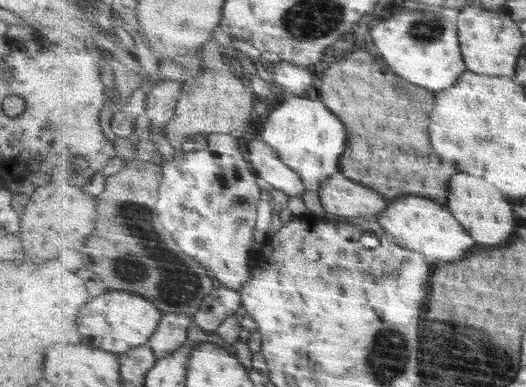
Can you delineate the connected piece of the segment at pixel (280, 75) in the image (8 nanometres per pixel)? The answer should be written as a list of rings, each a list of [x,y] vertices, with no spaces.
[[[281,60],[271,67],[275,84],[282,86],[285,92],[294,92],[298,96],[306,94],[312,84],[312,72],[307,66],[298,66],[293,62]]]

